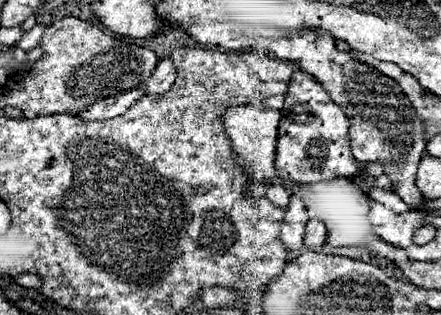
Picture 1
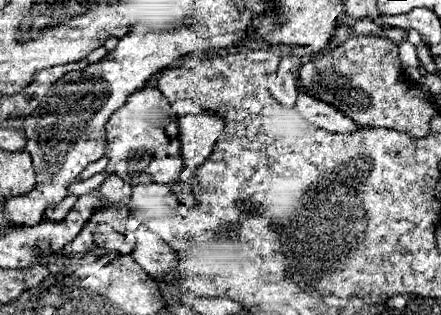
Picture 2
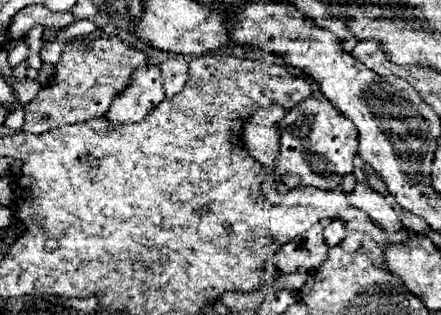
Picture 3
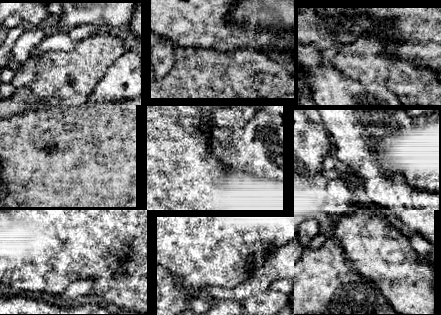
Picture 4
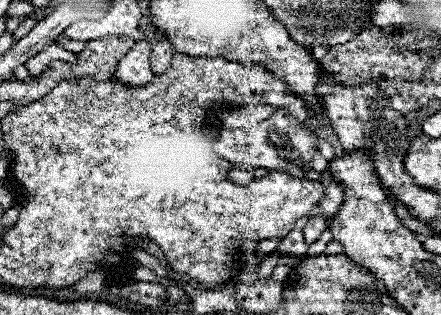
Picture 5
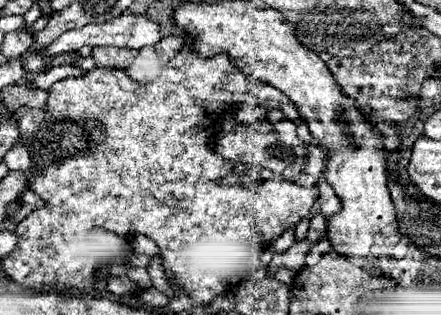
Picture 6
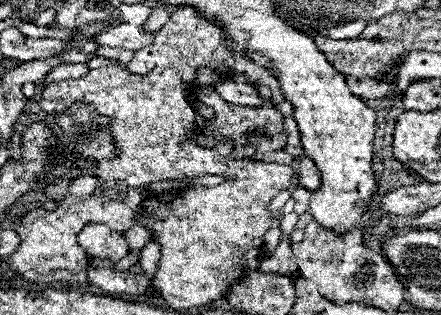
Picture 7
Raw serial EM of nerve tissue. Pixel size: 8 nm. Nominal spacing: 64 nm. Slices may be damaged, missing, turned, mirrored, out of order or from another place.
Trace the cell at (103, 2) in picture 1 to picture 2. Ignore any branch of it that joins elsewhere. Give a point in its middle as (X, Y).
(310, 14)

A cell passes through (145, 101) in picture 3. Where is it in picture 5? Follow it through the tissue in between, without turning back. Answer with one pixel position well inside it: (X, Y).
(134, 70)

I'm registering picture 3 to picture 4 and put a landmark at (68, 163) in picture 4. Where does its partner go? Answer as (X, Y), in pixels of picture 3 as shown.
(99, 171)

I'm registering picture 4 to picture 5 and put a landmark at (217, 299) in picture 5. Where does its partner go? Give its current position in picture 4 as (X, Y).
(227, 305)

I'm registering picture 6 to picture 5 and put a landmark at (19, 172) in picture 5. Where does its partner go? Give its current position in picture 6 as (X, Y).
(23, 176)

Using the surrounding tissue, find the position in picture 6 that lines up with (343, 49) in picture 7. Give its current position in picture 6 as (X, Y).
(359, 70)

